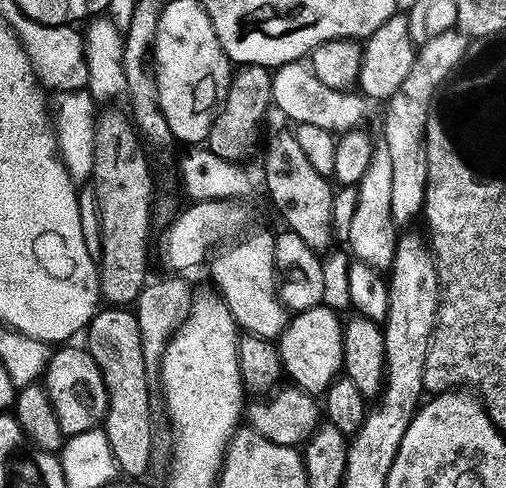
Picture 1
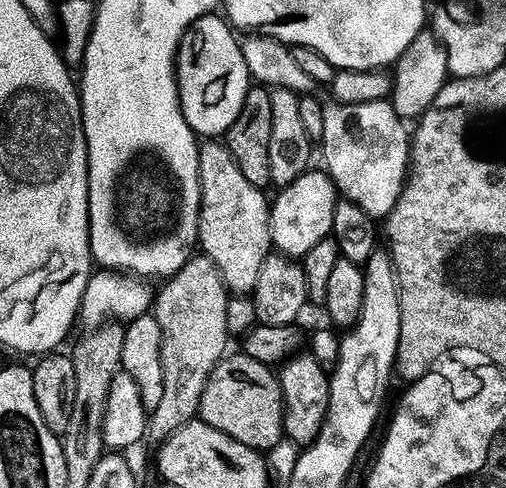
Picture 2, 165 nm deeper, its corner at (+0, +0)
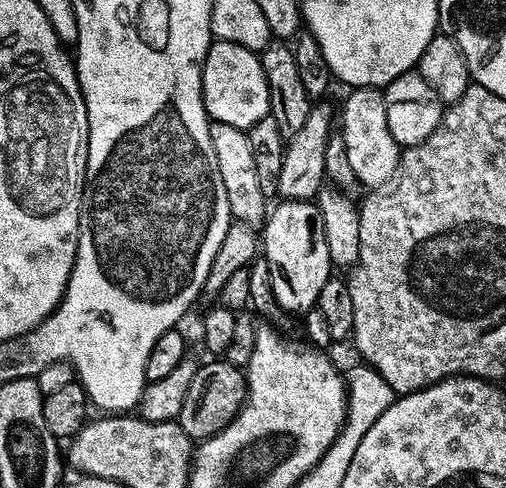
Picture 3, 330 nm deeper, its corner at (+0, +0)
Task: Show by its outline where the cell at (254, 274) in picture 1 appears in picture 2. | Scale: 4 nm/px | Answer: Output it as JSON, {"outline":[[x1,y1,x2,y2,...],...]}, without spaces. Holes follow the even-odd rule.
{"outline":[[208,138,200,144,200,158,198,160,198,174,200,175,200,238,198,241,198,248,203,255,208,256,214,262,214,266,218,266,218,274,222,279,224,279,224,287,228,289,229,293,232,294,248,294,253,291,255,283,258,281,258,272,262,267,263,260,268,256,270,253,270,245,272,244,272,235,270,234,270,230,268,229,268,210,270,207,270,200,269,197,264,197,265,194,261,189,256,188,254,185,250,184,249,179,242,174,241,170,239,170,238,162,235,161,234,157,232,156,230,150,228,149,227,145,224,142,221,142,219,139,216,138]]}

